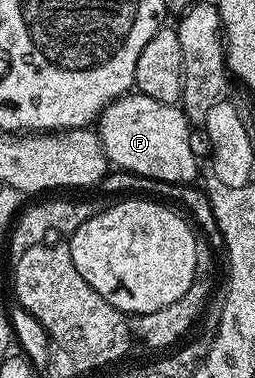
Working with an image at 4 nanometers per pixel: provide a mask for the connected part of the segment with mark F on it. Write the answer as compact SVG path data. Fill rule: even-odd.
M138 93L114 99L97 120L97 134L108 164L156 183L191 185L200 178L201 159L199 163L191 148L191 130L192 124L182 106L153 101L153 97Z

